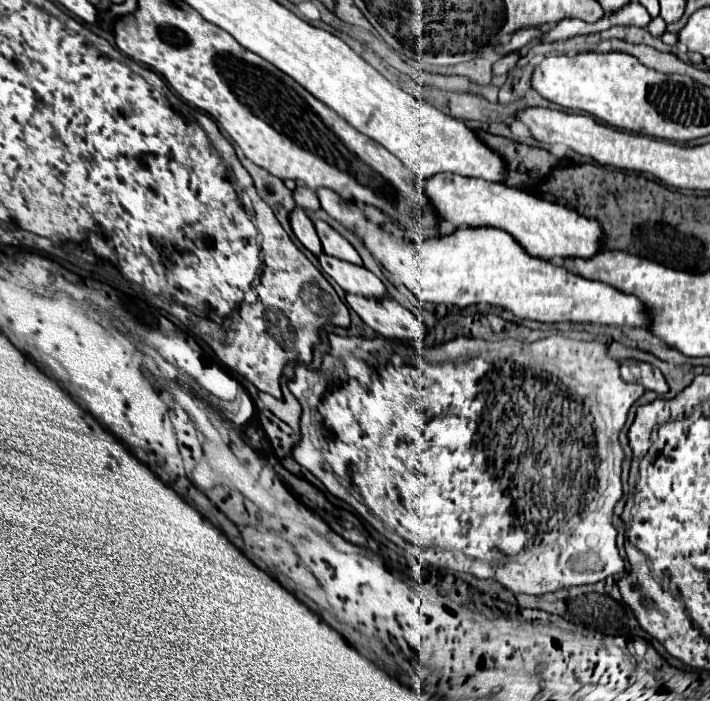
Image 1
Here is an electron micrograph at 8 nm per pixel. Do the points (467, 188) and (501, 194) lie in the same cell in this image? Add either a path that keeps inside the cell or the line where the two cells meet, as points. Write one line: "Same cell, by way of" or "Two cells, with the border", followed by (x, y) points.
Same cell, by way of (492, 209)

